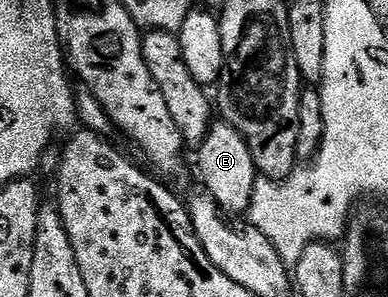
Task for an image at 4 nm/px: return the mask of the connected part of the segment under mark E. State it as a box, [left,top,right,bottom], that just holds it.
[196,119,259,214]

